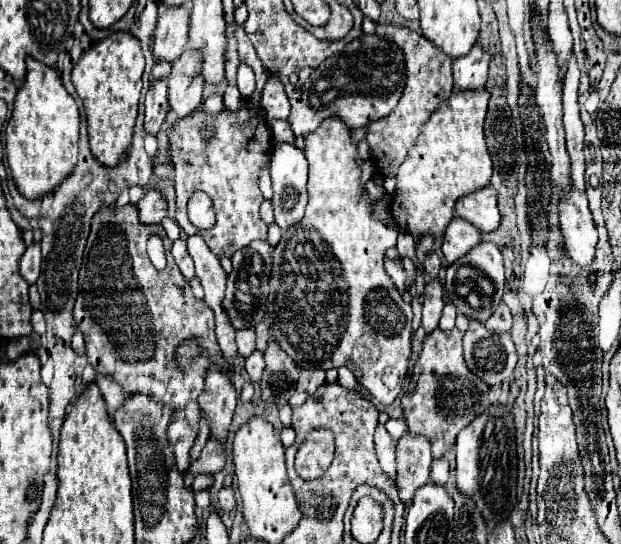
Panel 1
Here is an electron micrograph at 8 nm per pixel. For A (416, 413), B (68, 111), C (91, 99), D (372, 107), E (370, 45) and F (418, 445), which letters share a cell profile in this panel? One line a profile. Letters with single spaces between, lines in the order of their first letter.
A
B
C
D E
F

